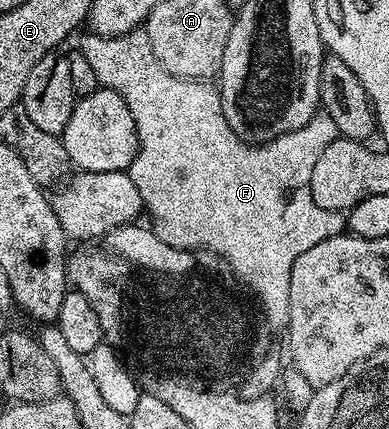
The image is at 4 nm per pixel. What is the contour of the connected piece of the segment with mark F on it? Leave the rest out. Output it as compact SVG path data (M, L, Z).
M136 30L125 33L123 36L87 34L87 37L80 44L77 44L77 48L78 51L85 54L85 59L89 62L89 66L93 66L100 85L105 88L112 88L125 102L125 106L129 106L129 114L133 114L133 122L137 126L137 134L139 135L139 153L133 158L129 173L133 180L133 185L137 186L137 191L143 199L146 215L151 215L152 222L150 221L150 223L153 225L157 238L161 238L161 242L169 242L169 246L177 246L188 250L208 248L209 251L216 252L236 272L232 273L246 285L250 295L254 299L255 296L259 299L257 307L263 311L259 337L280 337L286 331L287 323L289 322L289 274L293 270L293 262L297 262L297 258L301 258L301 254L305 254L305 250L317 246L317 242L323 242L325 238L340 235L345 228L343 212L323 210L320 206L315 205L310 194L310 179L313 166L316 165L317 158L324 153L325 146L328 146L339 136L337 126L333 126L333 118L329 118L327 112L320 110L316 112L313 118L309 118L309 122L305 122L305 126L301 126L301 130L286 132L281 134L276 140L270 140L267 144L252 146L246 144L241 138L237 138L237 134L233 134L229 122L225 122L223 103L218 91L212 85L210 88L210 83L201 80L185 80L181 76L174 76L173 73L163 70L153 54L146 31Z

